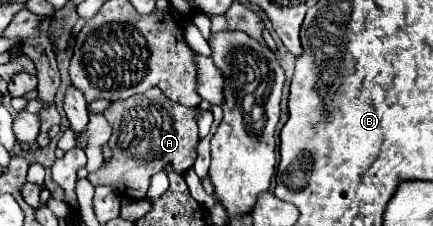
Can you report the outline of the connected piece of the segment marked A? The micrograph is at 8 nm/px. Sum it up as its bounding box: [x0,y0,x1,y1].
[87,88,199,200]

